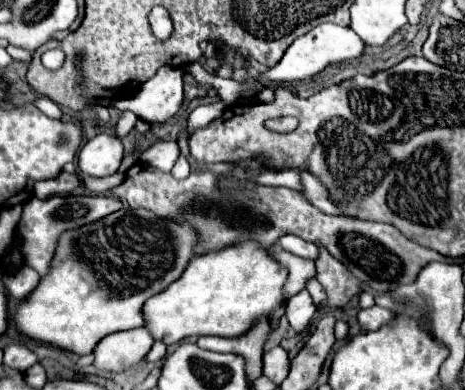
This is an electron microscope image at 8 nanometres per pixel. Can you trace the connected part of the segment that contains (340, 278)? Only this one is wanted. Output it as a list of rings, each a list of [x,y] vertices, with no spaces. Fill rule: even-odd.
[[[319,244],[317,256],[317,280],[327,292],[327,306],[343,308],[355,294],[363,290],[363,282],[355,278],[337,258],[333,258],[325,246]]]

